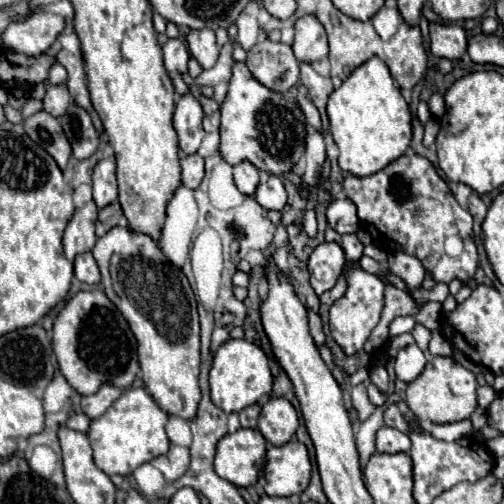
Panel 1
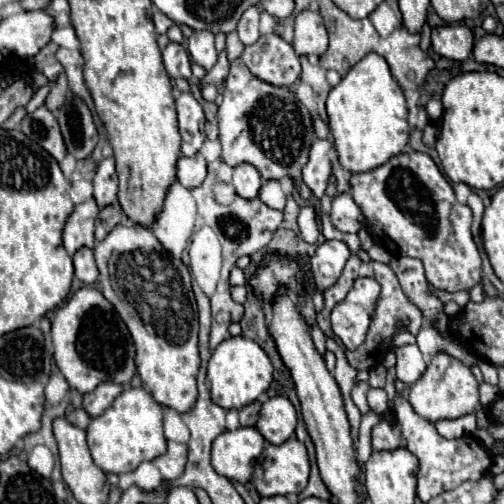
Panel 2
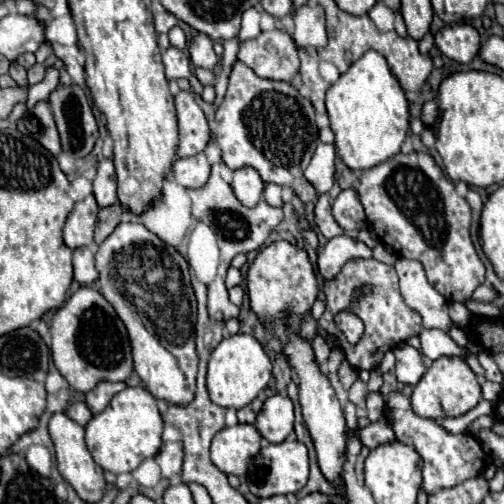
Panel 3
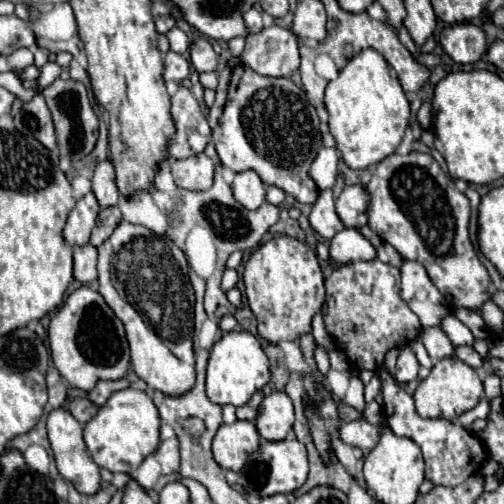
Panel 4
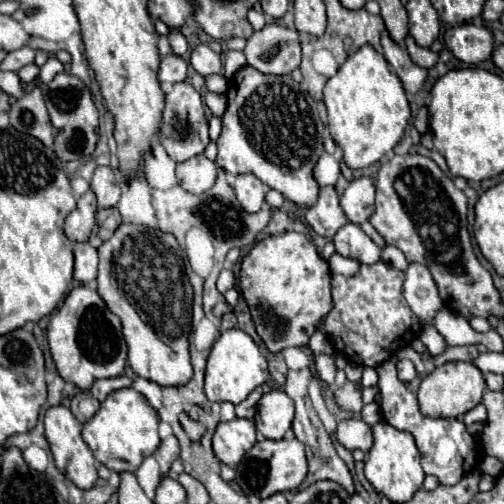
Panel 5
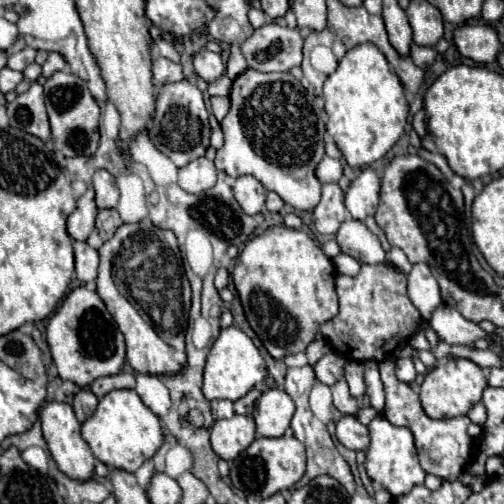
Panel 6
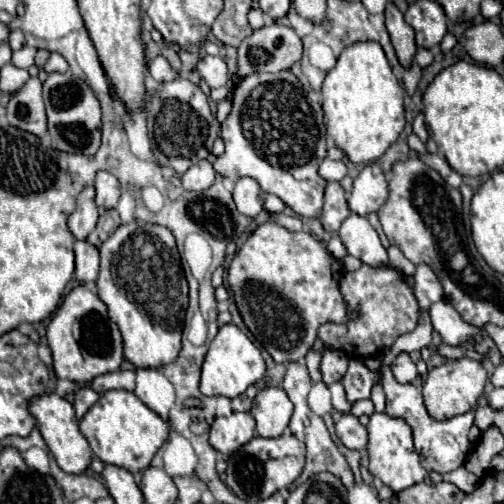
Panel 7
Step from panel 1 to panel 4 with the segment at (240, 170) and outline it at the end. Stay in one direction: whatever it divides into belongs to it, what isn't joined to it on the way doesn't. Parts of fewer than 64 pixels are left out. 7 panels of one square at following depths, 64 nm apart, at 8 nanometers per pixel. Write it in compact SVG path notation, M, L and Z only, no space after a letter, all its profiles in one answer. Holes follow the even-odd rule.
M252 170L246 172L238 172L234 176L232 182L232 190L234 190L234 198L248 210L256 210L266 196L266 186L260 180L260 176Z

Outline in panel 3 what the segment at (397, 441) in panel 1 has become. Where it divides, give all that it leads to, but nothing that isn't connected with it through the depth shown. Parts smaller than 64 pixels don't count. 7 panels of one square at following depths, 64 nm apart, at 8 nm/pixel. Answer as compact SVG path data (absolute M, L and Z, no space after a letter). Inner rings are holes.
M378 420L378 422L362 428L362 430L356 430L356 436L370 450L374 450L374 448L378 448L382 444L388 444L388 442L394 442L396 440L396 436L392 432L392 426L386 420Z

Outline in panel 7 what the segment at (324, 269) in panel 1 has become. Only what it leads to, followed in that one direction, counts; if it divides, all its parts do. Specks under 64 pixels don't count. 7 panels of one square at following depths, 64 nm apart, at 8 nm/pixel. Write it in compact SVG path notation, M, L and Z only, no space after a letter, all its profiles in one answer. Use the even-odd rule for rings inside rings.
M350 214L340 230L338 236L342 244L346 246L350 256L356 256L368 266L386 266L388 264L388 254L386 248L380 244L380 238L376 230L370 226L370 222L364 216Z

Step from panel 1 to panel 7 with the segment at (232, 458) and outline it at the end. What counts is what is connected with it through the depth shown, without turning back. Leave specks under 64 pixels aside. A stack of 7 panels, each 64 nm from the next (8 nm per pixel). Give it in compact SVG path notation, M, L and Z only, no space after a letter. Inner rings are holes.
M234 412L228 418L216 418L210 428L210 444L218 452L230 456L236 448L242 448L254 438L254 428L256 422L248 412Z

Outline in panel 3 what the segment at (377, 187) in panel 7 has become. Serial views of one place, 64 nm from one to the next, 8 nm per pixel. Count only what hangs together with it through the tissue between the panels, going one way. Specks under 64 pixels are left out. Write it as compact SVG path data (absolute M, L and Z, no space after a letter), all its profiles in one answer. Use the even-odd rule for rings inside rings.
M342 190L332 204L332 216L344 232L356 232L366 226L364 208L356 196L356 190Z

